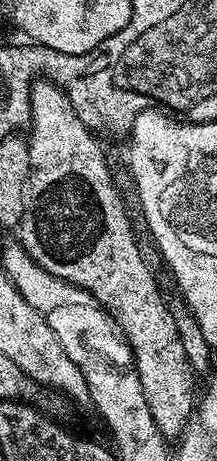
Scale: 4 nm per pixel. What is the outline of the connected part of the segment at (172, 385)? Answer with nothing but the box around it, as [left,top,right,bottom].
[17,80,197,440]

